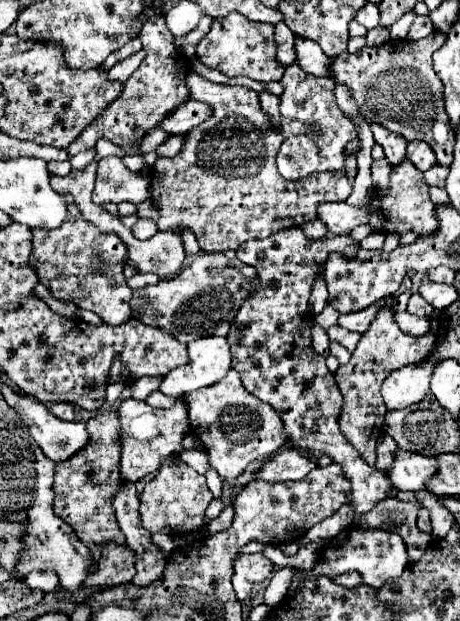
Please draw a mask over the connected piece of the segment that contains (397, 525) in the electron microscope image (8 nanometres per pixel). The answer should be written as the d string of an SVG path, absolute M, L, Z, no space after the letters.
M387 497L383 499L383 503L379 503L379 507L375 507L375 511L357 515L353 519L353 527L380 528L401 535L407 545L409 559L417 561L429 545L429 535L419 531L417 527L421 507L421 503L407 503L397 497Z

